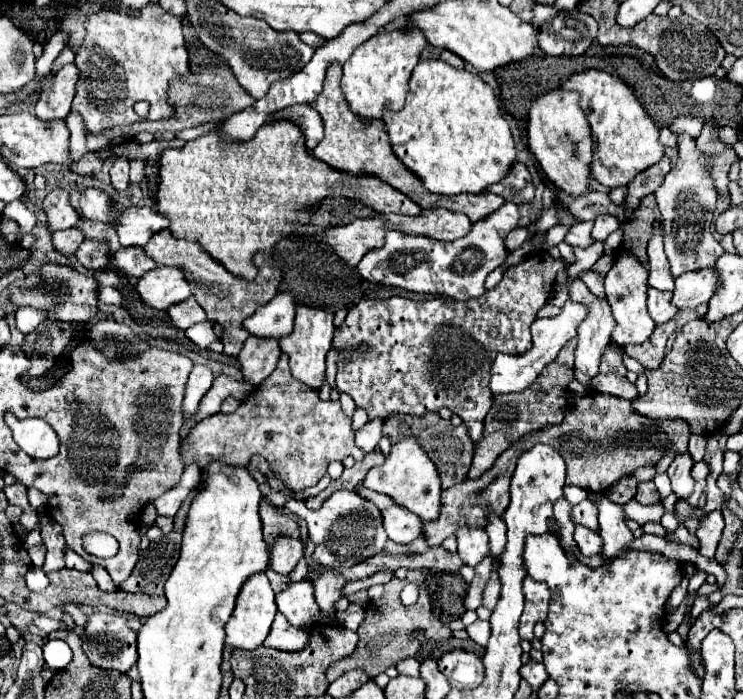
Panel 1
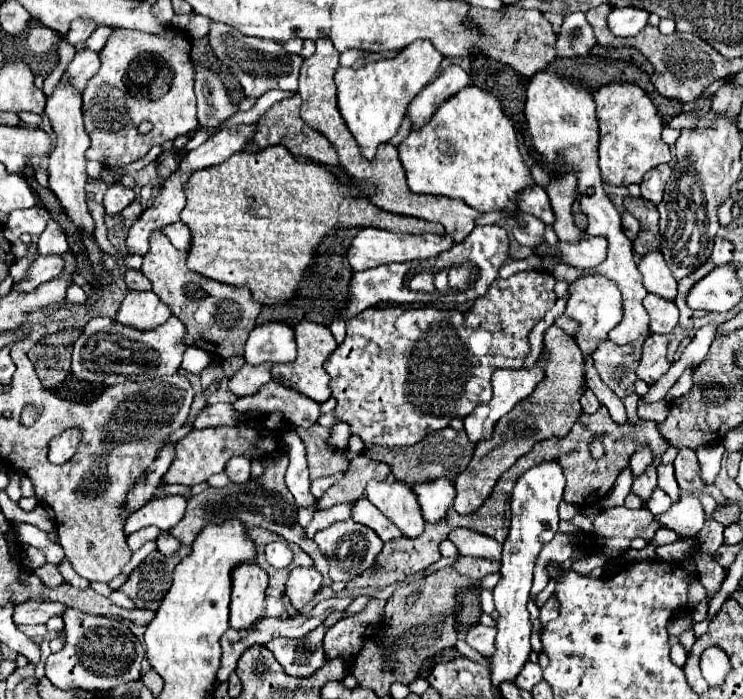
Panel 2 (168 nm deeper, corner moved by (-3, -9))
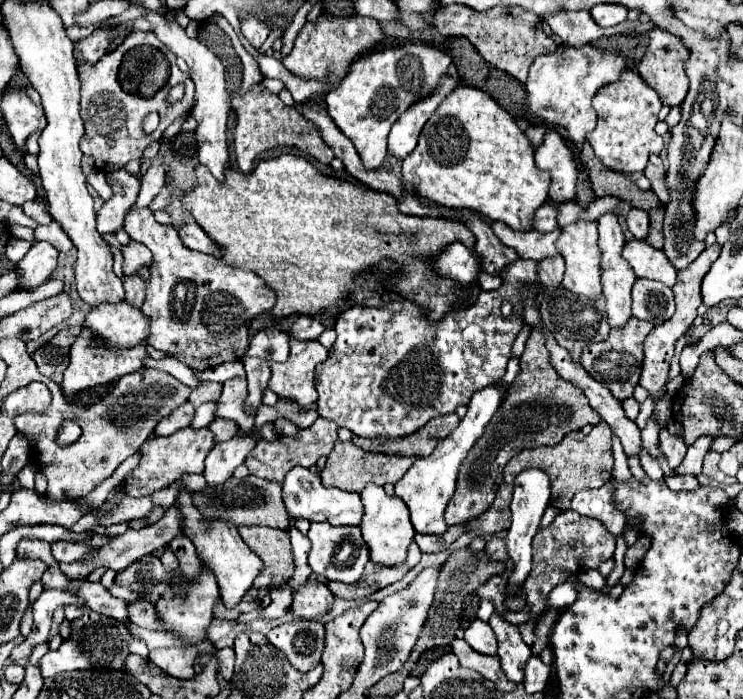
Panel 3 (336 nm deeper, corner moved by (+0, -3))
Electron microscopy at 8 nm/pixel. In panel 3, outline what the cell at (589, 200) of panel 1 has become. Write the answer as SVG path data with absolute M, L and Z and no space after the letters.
M631 209L627 215L627 229L637 237L645 239L649 235L649 217L641 209Z

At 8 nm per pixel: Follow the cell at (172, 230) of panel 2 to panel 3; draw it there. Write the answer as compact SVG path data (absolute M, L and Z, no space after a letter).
M187 223L179 229L179 235L181 235L181 241L189 247L189 249L195 249L195 251L201 251L201 253L207 253L207 255L213 255L213 257L221 257L221 247L217 243L213 243L213 239L207 237L207 233L197 225L197 223Z

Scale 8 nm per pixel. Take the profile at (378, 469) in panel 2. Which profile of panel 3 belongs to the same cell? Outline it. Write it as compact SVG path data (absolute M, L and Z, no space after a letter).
M337 441L333 451L327 457L327 465L321 471L321 479L325 485L339 487L341 491L355 491L359 493L365 485L385 485L385 483L397 483L405 471L413 465L417 457L395 457L395 455L383 455L383 453L369 453L359 447L355 447L351 441Z

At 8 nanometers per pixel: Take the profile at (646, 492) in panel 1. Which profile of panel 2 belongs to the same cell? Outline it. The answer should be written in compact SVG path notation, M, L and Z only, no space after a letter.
M650 465L650 467L632 483L632 493L636 493L638 497L642 497L642 501L646 503L656 487L658 487L658 483L656 483L656 467Z

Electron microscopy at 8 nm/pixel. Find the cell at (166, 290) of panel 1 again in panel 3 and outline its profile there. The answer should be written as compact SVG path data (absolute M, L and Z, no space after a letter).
M127 301L93 307L87 313L83 327L91 329L103 347L113 349L135 347L149 335L149 319Z

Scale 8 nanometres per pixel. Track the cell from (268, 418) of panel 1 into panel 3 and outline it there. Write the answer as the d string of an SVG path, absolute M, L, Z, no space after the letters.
M179 429L173 435L167 437L155 437L155 439L147 439L141 445L141 461L139 465L123 479L125 483L125 491L131 497L145 497L151 495L153 491L159 491L163 487L169 487L171 483L175 483L181 475L185 473L203 473L203 461L207 457L207 453L213 449L213 433L209 429Z

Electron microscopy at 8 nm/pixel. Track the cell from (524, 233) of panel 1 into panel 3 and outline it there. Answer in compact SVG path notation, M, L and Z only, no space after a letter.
M549 199L543 207L539 207L539 211L535 213L533 219L533 229L541 231L541 233L551 233L553 229L557 229L557 205L553 203L553 199Z

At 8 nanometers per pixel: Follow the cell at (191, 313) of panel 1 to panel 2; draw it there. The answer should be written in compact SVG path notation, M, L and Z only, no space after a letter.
M96 317L88 321L82 335L74 343L72 351L72 373L80 381L90 381L96 385L116 385L126 381L142 381L162 375L172 375L178 371L182 357L186 353L186 329L178 317L168 319L160 329L140 333L138 329L128 329L110 321L108 317Z

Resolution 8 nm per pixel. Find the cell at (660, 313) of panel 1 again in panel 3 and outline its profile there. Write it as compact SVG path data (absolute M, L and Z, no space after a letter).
M637 279L633 285L633 317L661 325L675 313L673 291L661 281Z

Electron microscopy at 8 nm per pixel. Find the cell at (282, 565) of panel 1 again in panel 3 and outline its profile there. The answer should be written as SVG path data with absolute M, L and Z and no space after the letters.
M305 583L299 591L293 593L291 611L303 619L315 619L317 615L327 615L333 607L333 593L325 583Z

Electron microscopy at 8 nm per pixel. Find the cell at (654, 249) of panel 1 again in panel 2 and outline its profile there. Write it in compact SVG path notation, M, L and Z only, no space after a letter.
M660 251L646 253L642 257L638 269L644 275L644 287L648 289L648 293L660 295L670 301L676 299L676 279L672 277Z

